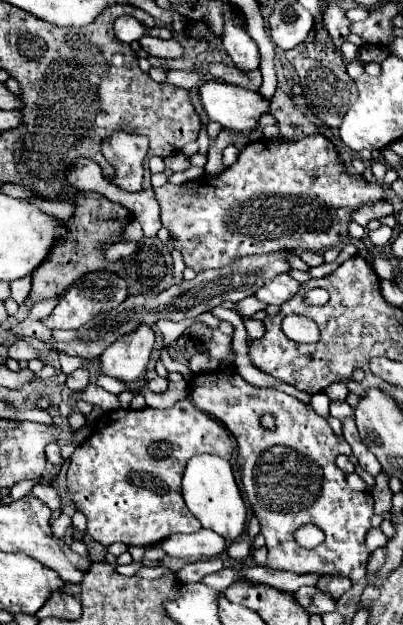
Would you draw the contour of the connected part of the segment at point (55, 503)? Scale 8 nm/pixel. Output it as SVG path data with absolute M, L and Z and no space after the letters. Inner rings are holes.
M37 484L35 488L33 488L33 496L37 496L45 506L49 506L51 508L51 512L55 512L55 510L61 510L61 498L59 498L59 494L55 492L55 488L53 486L43 486L43 484Z

